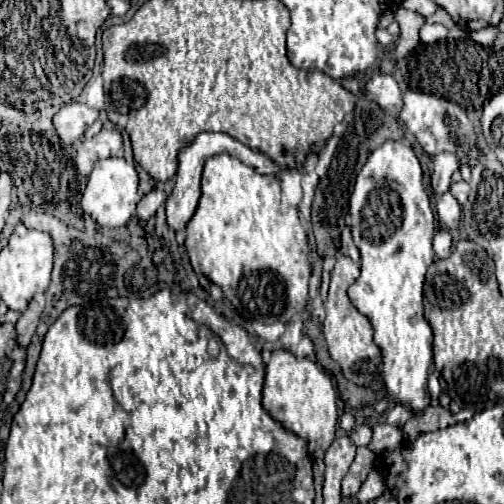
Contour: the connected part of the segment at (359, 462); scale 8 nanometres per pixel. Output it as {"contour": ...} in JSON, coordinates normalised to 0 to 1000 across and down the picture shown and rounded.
{"contour":[[[712,887],[708,891],[708,907],[692,931],[692,938],[681,946],[681,958],[677,958],[677,978],[681,986],[696,986],[708,978],[712,962],[724,954],[736,923],[740,923],[740,895],[732,895],[728,887]]]}

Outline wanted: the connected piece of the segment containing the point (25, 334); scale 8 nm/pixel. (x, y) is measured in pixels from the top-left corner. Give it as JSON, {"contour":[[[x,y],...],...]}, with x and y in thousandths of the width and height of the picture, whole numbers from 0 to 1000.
{"contour":[[[62,597],[58,601],[58,609],[54,609],[54,617],[46,617],[46,625],[38,629],[38,637],[34,637],[34,677],[38,677],[38,685],[58,685],[62,681],[62,669],[65,669],[65,661],[69,661],[69,653],[73,653],[73,645],[77,645],[77,629],[81,629],[81,605],[73,601],[73,597]]]}

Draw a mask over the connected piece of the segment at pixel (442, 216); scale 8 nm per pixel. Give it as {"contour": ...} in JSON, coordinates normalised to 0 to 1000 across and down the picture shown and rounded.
{"contour":[[[891,379],[879,383],[867,399],[867,431],[879,450],[887,450],[891,458],[907,458],[915,438],[915,407]]]}

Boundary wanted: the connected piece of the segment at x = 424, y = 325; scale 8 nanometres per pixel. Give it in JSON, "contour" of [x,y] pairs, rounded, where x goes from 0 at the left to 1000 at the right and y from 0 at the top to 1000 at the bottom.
{"contour":[[[764,280],[732,308],[708,347],[692,423],[700,478],[716,498],[716,546],[692,569],[692,593],[740,645],[740,673],[760,696],[760,748],[772,784],[831,819],[851,804],[851,780],[869,792],[877,772],[871,742],[851,742],[859,657],[839,625],[839,562],[863,514],[855,482],[867,446],[839,371],[839,339],[815,288]]]}

